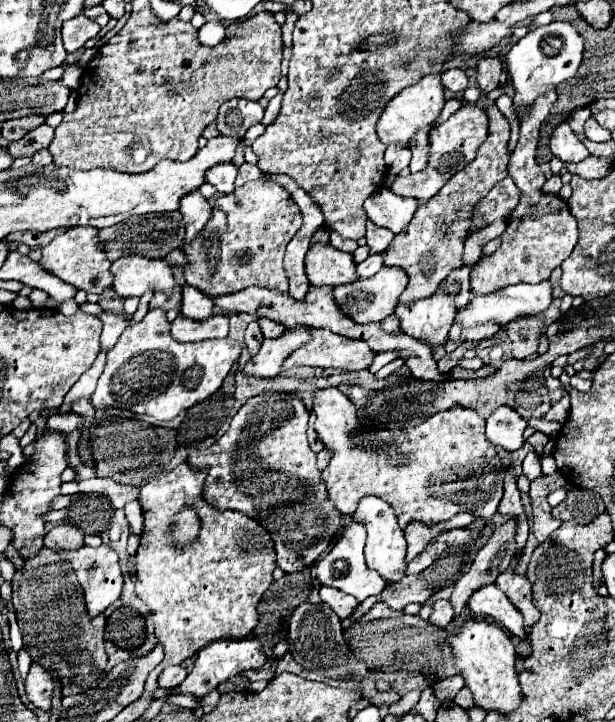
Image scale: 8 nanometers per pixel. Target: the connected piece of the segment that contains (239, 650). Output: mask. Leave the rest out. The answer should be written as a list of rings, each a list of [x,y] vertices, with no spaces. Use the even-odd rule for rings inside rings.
[[[246,638],[246,640],[218,640],[210,642],[206,648],[198,652],[198,658],[194,662],[192,672],[186,676],[184,684],[178,688],[172,688],[170,694],[192,694],[196,698],[204,698],[210,694],[214,688],[218,688],[222,682],[234,678],[236,674],[244,670],[258,670],[266,662],[266,656],[260,652],[260,644],[256,638]]]

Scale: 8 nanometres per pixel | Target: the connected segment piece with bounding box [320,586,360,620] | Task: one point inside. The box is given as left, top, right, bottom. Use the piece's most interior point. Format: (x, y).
(342, 604)

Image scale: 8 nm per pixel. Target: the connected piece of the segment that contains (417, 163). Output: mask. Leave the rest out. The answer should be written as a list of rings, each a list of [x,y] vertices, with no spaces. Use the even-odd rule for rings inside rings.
[[[422,128],[422,132],[414,134],[414,140],[410,140],[410,150],[412,150],[412,162],[410,162],[410,172],[420,172],[428,164],[428,132],[430,128]]]

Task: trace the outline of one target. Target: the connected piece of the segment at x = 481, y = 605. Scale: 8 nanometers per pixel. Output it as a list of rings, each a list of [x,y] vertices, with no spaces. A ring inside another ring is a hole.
[[[488,584],[484,588],[480,588],[468,602],[468,608],[474,616],[478,618],[486,618],[494,624],[498,624],[500,628],[508,630],[510,634],[526,640],[528,632],[524,626],[524,618],[518,612],[518,608],[506,598],[506,594],[502,594],[494,584]]]

